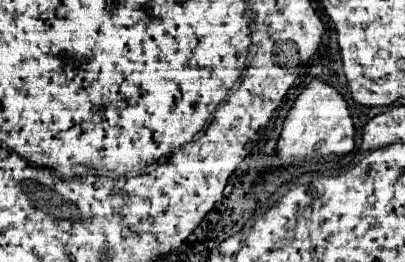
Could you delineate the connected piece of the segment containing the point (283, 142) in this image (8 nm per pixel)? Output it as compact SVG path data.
M314 78L296 98L290 114L284 120L284 130L278 140L278 158L272 166L288 166L308 162L312 158L338 158L354 148L354 122L346 98L328 82Z

